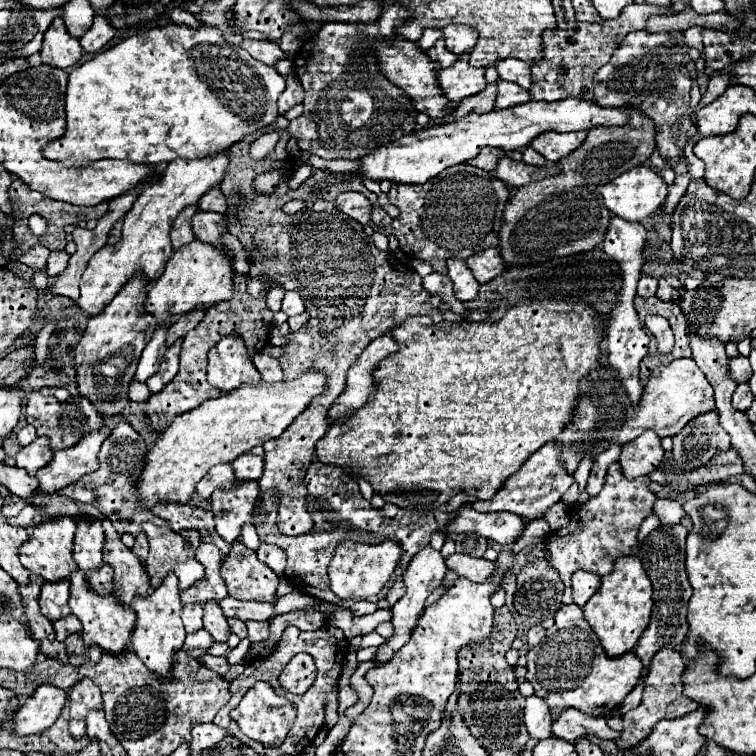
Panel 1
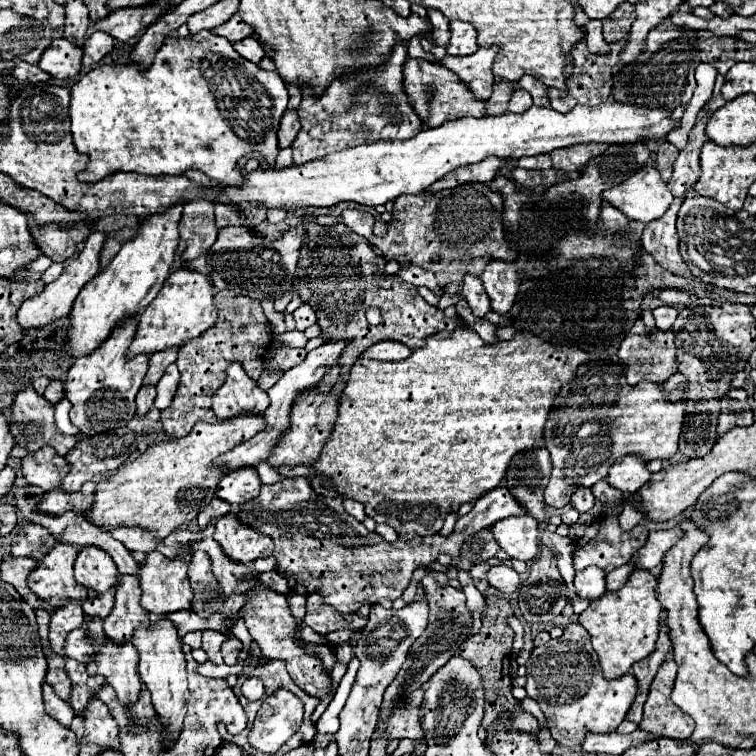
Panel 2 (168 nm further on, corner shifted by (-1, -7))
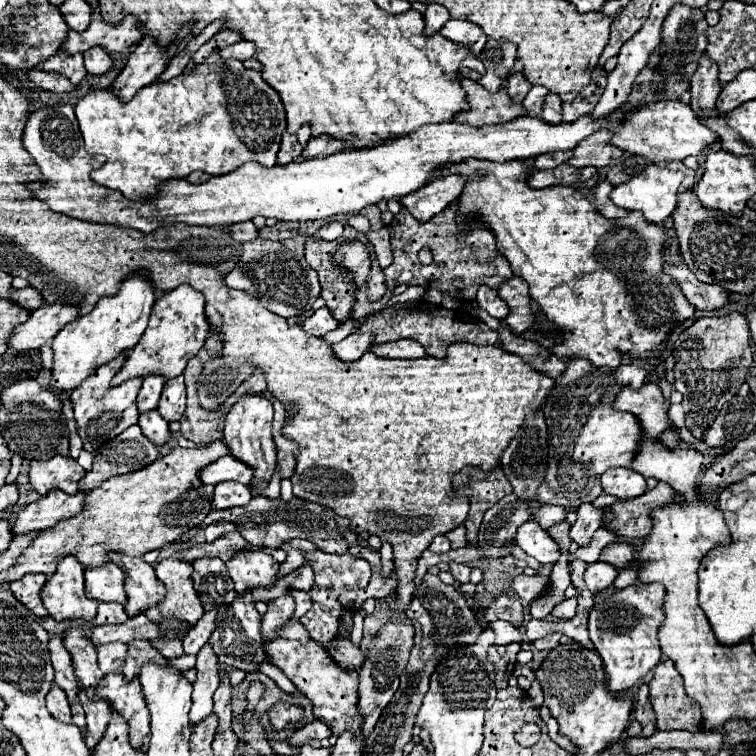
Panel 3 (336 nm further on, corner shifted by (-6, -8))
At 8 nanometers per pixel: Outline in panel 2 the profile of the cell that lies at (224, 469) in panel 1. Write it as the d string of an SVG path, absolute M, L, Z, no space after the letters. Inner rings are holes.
M213 499L197 517L197 523L199 523L199 529L205 529L209 523L213 523L215 519L219 519L221 515L227 515L227 513L233 513L233 507L227 505L223 499Z

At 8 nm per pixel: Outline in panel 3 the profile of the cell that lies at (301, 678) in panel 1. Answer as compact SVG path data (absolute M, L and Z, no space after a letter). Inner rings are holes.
M290 618L282 628L278 628L278 634L280 634L278 638L264 644L264 650L266 650L268 658L292 680L292 684L312 700L314 716L318 720L324 720L332 728L332 734L336 734L336 736L340 736L346 728L352 728L352 732L358 732L358 728L360 728L360 716L358 716L358 710L356 710L356 704L358 704L358 694L356 694L358 672L352 672L352 670L338 666L334 662L334 658L328 654L328 650L320 642L312 640L312 636L308 634L306 626L300 620Z

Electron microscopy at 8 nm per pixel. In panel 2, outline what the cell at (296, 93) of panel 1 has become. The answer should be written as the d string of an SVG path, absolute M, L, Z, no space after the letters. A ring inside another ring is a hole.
M287 111L281 119L281 127L279 127L279 149L285 149L293 143L293 139L297 137L301 129L301 123L299 123L299 117L297 117L297 111Z

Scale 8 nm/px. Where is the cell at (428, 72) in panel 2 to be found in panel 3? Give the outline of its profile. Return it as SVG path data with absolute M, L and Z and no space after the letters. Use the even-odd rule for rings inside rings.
M460 78L462 88L466 90L466 112L460 110L454 120L470 126L488 126L488 124L504 124L518 116L522 116L522 106L514 104L504 88L498 92L488 92L478 82Z

